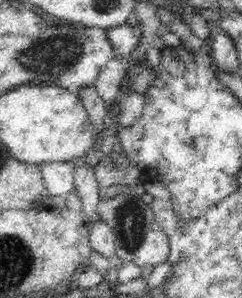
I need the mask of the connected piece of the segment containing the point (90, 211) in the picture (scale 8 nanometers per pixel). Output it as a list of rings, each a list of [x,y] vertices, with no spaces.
[[[84,164],[75,168],[74,189],[81,196],[81,203],[88,218],[93,222],[100,221],[96,208],[100,201],[101,188],[94,177],[94,167]]]

